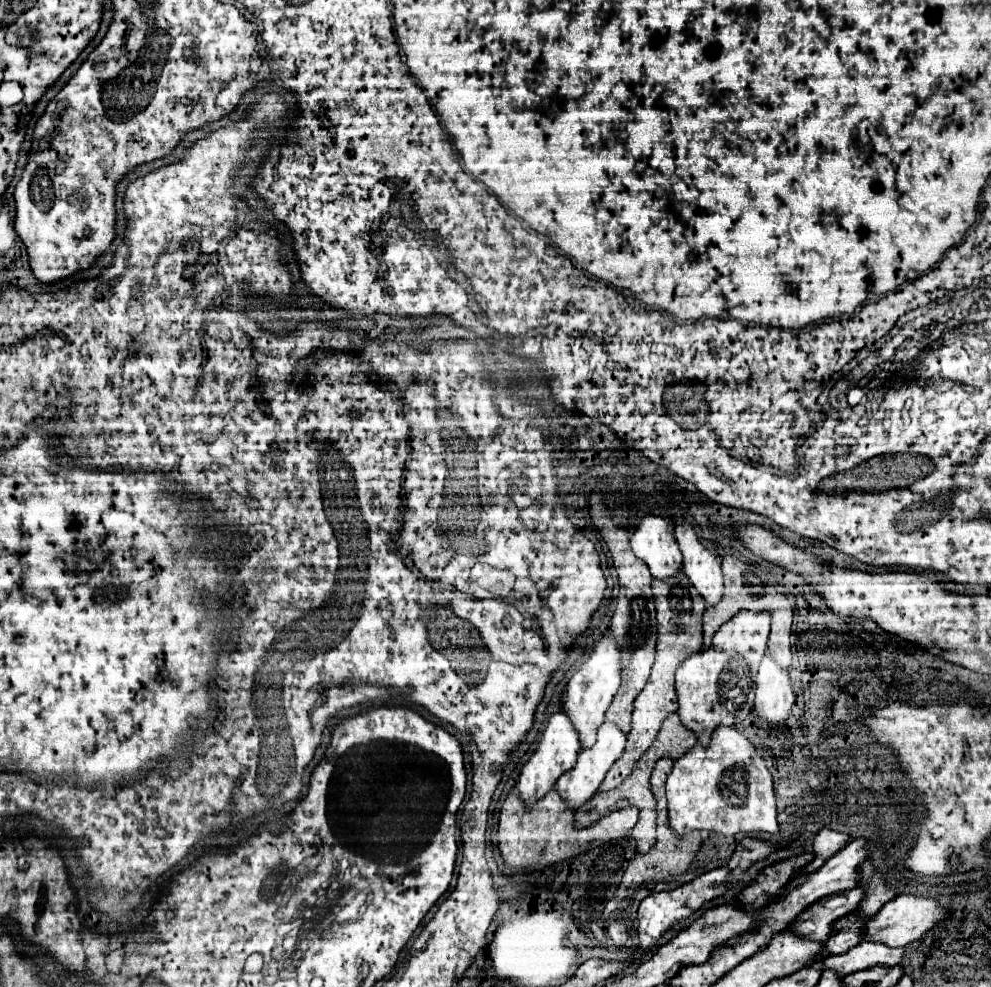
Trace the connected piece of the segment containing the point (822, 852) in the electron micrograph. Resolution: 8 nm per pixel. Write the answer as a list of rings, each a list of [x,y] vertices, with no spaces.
[[[823,828],[815,842],[813,842],[813,862],[809,862],[807,872],[815,872],[819,870],[833,854],[837,854],[845,844],[849,842],[849,834],[843,834],[843,832],[835,832],[835,830],[829,830],[829,828]]]

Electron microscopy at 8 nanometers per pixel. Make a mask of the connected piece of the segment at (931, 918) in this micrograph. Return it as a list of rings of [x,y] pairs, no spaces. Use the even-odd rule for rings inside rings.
[[[901,894],[887,902],[869,922],[865,924],[865,938],[873,942],[883,942],[887,946],[907,946],[915,940],[919,940],[927,930],[937,926],[947,918],[947,908],[943,908],[935,898],[925,896],[913,896],[913,894]]]

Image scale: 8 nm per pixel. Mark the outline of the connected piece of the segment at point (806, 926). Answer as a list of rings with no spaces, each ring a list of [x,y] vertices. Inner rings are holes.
[[[861,886],[841,892],[841,894],[833,894],[833,896],[825,896],[819,902],[815,902],[813,906],[809,906],[791,926],[791,932],[797,932],[805,938],[811,940],[821,940],[825,942],[829,938],[829,934],[833,932],[833,924],[855,912],[859,902],[863,900],[865,890]]]

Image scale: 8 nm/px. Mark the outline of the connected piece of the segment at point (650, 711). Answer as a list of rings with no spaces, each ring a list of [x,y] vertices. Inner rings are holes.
[[[677,572],[673,578],[653,580],[651,588],[653,588],[655,608],[657,608],[657,654],[655,654],[655,664],[653,664],[653,670],[651,670],[651,676],[649,676],[645,688],[635,698],[633,724],[631,724],[631,732],[627,734],[625,752],[613,764],[613,768],[607,772],[607,776],[601,782],[599,790],[611,790],[617,784],[621,784],[631,774],[633,764],[653,744],[663,720],[671,712],[677,710],[677,696],[675,696],[677,692],[675,692],[675,680],[673,680],[673,674],[675,674],[677,666],[687,658],[687,654],[697,652],[703,646],[701,614],[707,606],[705,606],[705,600],[697,594],[695,586],[689,582],[689,578],[685,578],[683,572]]]

